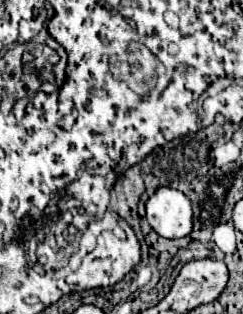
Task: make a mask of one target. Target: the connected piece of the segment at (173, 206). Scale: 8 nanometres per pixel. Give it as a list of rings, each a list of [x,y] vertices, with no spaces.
[[[159,188],[147,202],[147,222],[163,238],[183,238],[193,230],[191,200],[173,188]]]

